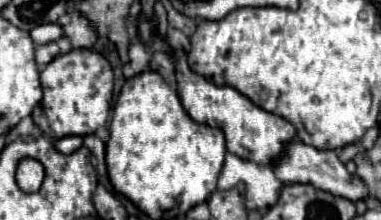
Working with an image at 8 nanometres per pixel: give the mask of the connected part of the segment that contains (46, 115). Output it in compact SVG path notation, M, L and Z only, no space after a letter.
M70 50L68 54L56 56L40 74L44 88L44 98L34 108L34 124L44 132L44 136L58 140L64 136L88 136L94 134L98 126L104 126L110 116L114 76L110 64L104 56L92 50Z

